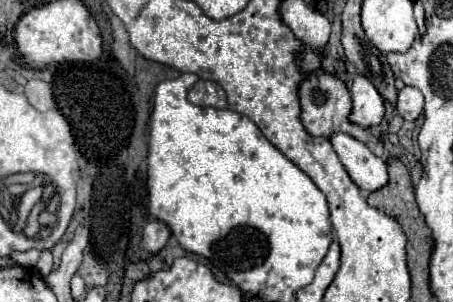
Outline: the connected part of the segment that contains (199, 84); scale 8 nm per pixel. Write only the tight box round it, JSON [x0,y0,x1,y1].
[188,79,226,109]

